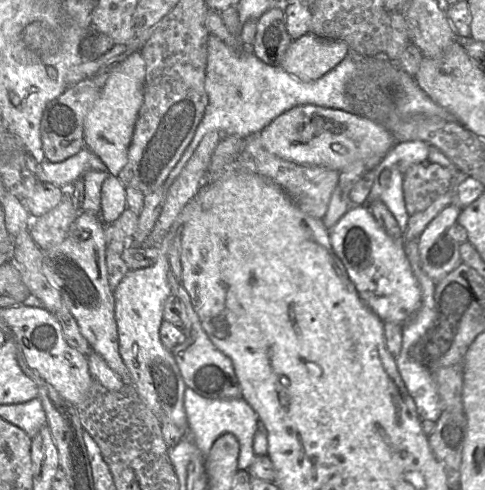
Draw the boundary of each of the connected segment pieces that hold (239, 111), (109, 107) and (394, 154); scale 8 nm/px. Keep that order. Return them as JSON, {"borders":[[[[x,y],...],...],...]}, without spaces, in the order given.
{"borders":[[[[210,33],[207,41],[207,60],[204,87],[208,104],[196,132],[175,167],[169,173],[163,186],[170,187],[187,162],[190,160],[203,137],[209,132],[234,135],[245,138],[260,133],[274,119],[299,105],[316,105],[344,110],[363,116],[353,106],[353,98],[347,93],[347,84],[355,73],[355,63],[349,53],[331,71],[322,77],[303,82],[292,77],[280,66],[261,61],[252,50],[235,53],[217,36]]],[[[141,51],[134,52],[117,65],[101,88],[100,97],[87,114],[84,130],[85,147],[101,159],[110,175],[119,177],[128,162],[129,147],[144,102],[145,80],[145,61]]],[[[422,140],[396,143],[372,170],[374,184],[366,205],[382,200],[393,214],[399,227],[406,230],[409,213],[403,194],[404,171],[411,165],[429,161],[429,144]]]]}

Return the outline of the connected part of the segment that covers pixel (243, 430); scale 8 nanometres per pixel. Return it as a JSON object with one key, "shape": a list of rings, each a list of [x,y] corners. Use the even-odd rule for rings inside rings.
{"shape":[[[186,386],[184,407],[187,415],[189,435],[204,457],[208,454],[214,441],[222,433],[230,432],[235,436],[239,444],[238,469],[249,469],[255,456],[253,439],[258,417],[256,412],[243,398],[210,399]]]}

